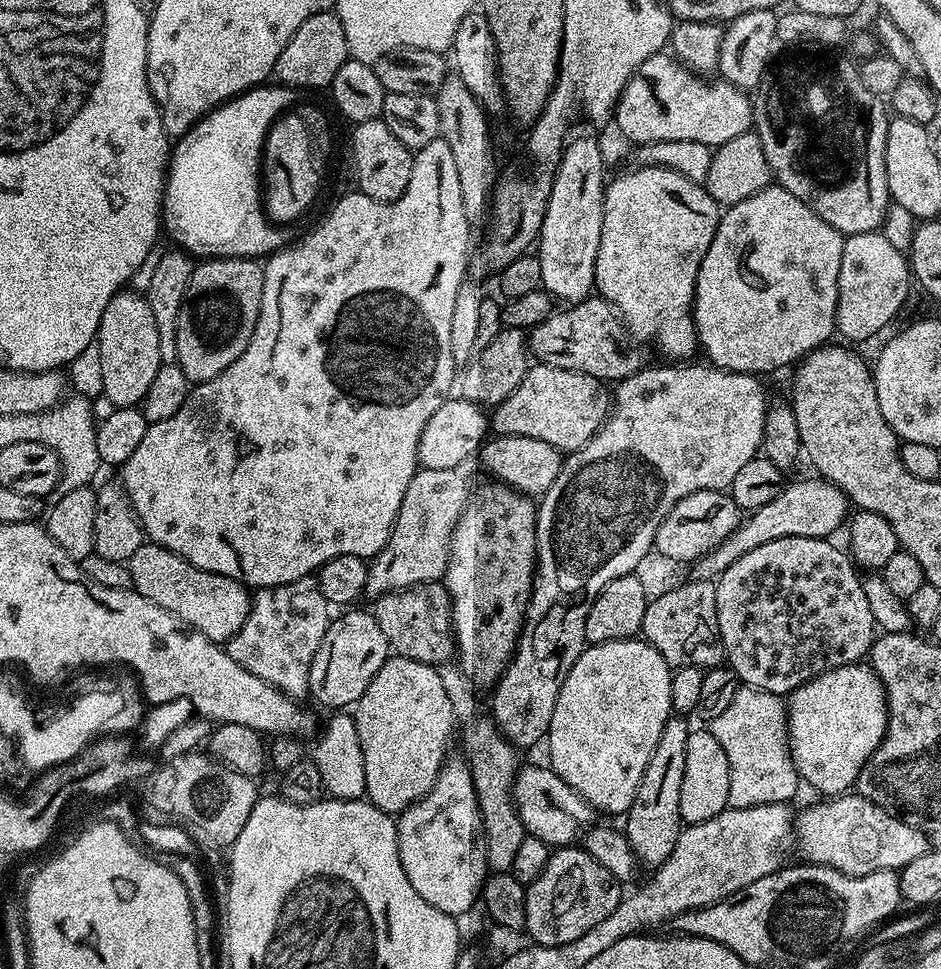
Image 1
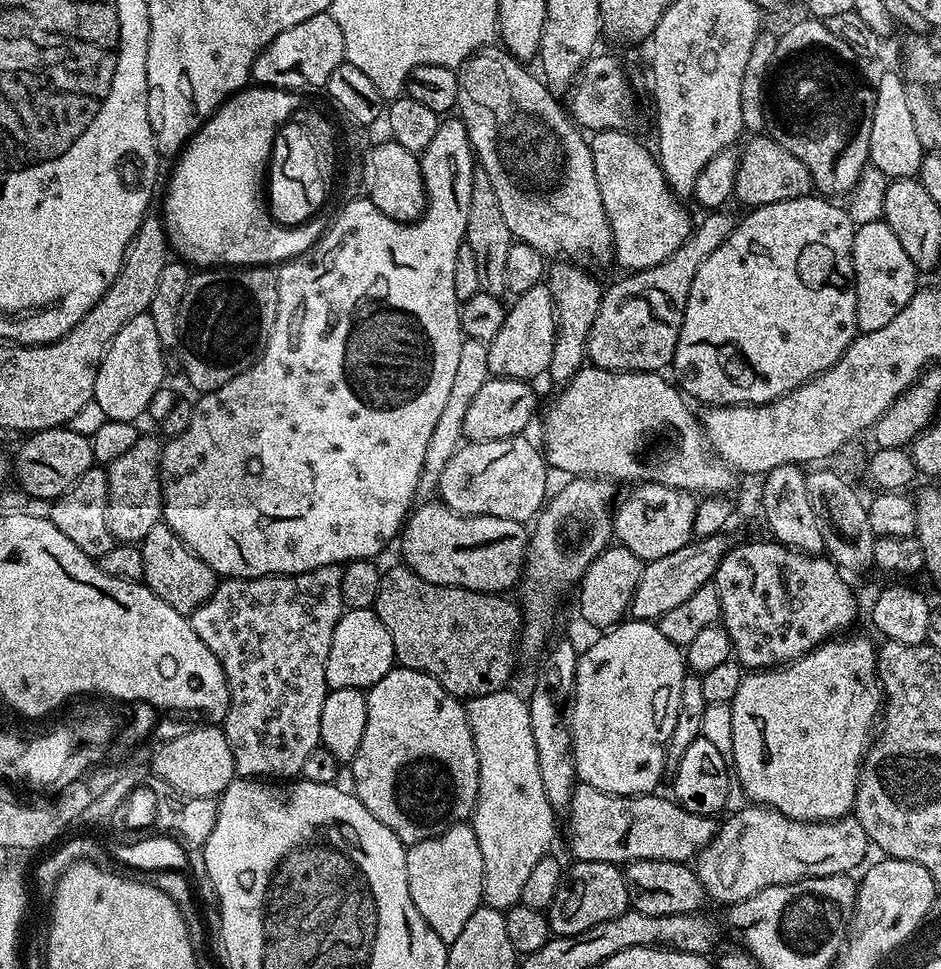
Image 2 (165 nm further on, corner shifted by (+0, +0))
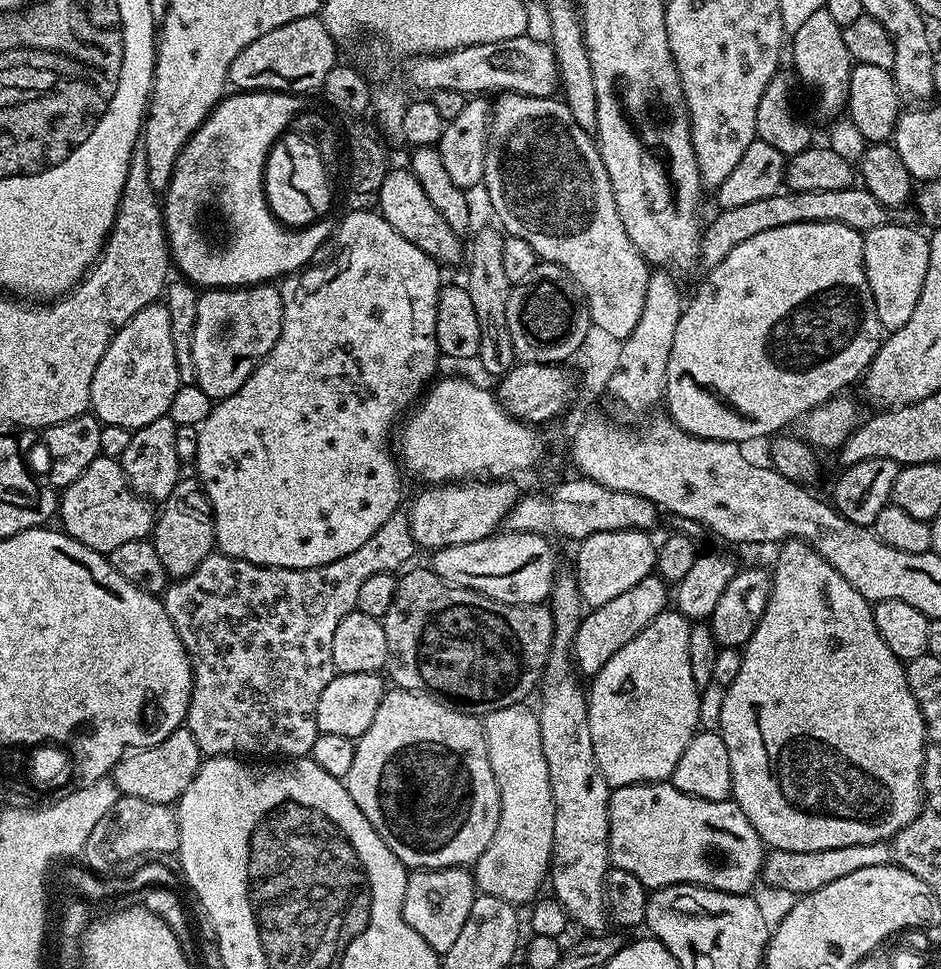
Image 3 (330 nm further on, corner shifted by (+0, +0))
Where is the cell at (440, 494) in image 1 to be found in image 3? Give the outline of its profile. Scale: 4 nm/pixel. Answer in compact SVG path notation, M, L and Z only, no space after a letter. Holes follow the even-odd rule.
M502 530L478 542L435 549L431 553L430 567L447 584L481 592L503 604L544 604L552 595L552 584L558 571L551 542L547 535L539 532Z

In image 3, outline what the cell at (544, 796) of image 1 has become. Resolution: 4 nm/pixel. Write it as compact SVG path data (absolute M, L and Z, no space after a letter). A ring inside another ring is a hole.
M661 782L659 784L631 784L630 786L611 789L608 797L608 821L610 822L610 830L608 831L608 858L611 867L621 868L630 874L634 874L634 878L638 878L638 882L642 882L645 888L649 890L674 886L675 884L697 884L703 888L713 888L719 892L732 892L736 896L743 896L751 893L753 891L752 887L756 884L756 880L758 884L758 881L761 879L764 857L766 855L766 845L760 839L760 835L754 830L754 826L750 826L750 818L746 818L746 814L742 814L742 810L736 805L736 801L731 798L727 800L694 798L690 794L678 790L670 782Z

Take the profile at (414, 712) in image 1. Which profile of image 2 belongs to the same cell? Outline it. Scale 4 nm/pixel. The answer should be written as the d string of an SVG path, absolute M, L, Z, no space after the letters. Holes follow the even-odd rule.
M393 666L386 674L386 678L378 678L378 682L374 682L374 686L367 689L366 695L368 697L366 734L362 734L362 746L358 746L358 754L350 762L353 784L351 787L356 797L362 802L362 806L366 806L366 810L370 810L370 814L374 814L374 818L378 818L382 826L390 826L390 830L398 834L398 838L405 846L430 840L434 836L441 836L448 828L467 821L476 811L476 799L478 798L478 750L474 746L474 734L470 730L467 707L457 697L450 695L430 674L403 666Z

